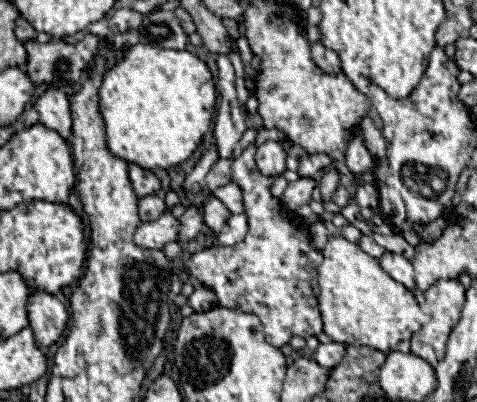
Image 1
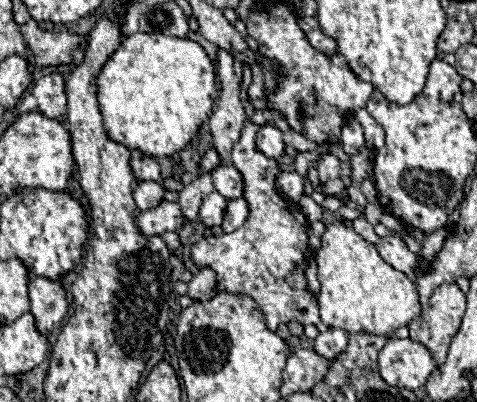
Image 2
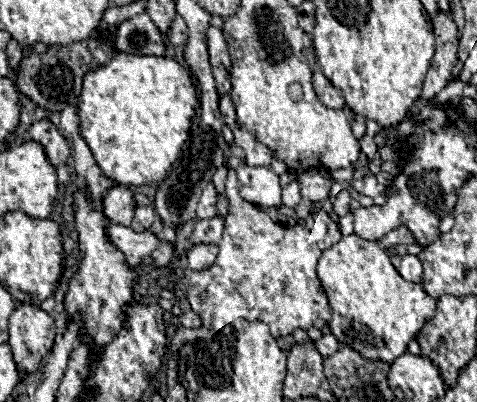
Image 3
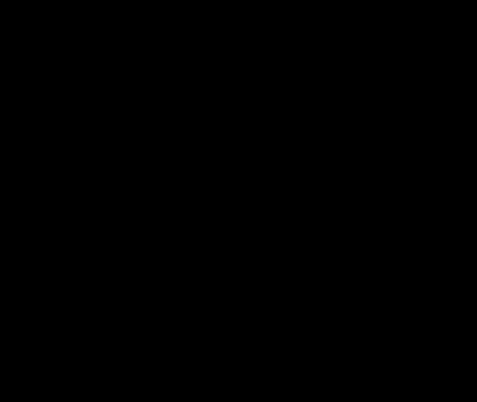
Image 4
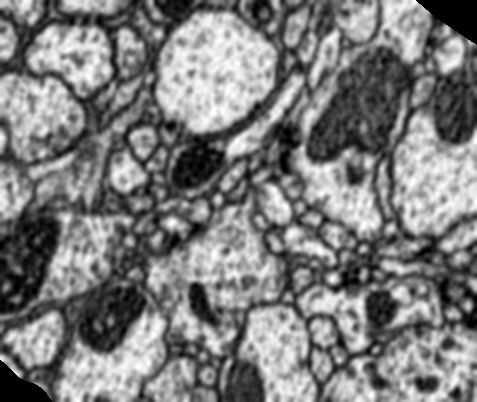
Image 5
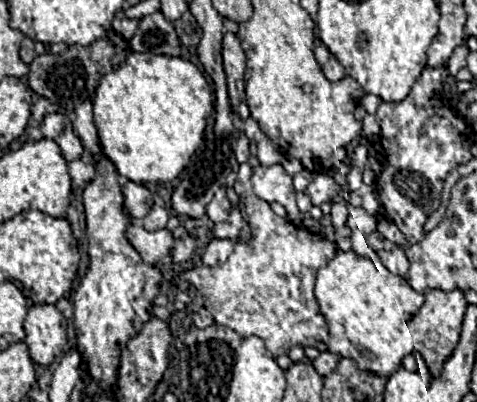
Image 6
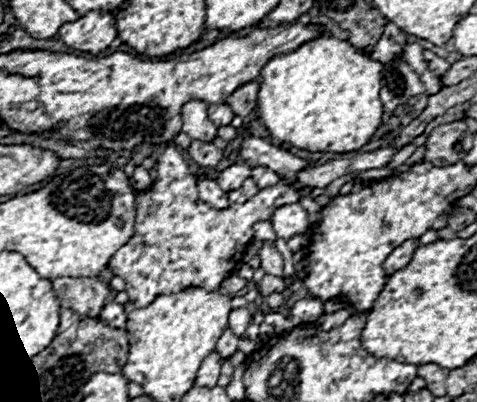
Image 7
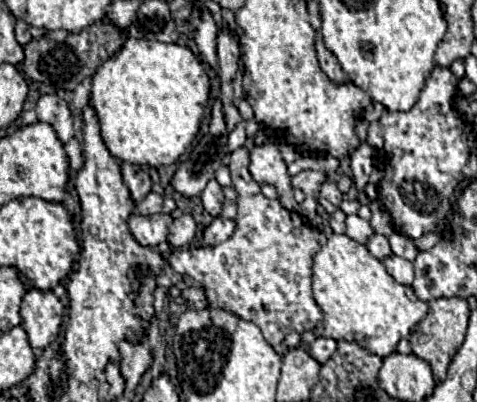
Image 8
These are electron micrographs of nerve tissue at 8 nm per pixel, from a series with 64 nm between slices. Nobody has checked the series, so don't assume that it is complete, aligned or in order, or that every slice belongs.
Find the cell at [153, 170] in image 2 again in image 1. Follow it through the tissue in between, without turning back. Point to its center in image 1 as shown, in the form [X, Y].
[145, 183]

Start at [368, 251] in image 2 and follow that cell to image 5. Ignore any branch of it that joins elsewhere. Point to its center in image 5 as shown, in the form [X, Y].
[270, 384]

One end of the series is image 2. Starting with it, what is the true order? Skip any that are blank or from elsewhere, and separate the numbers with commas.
2, 1, 7, 8, 6, 3, 5

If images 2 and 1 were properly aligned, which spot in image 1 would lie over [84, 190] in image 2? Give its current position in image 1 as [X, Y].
[86, 200]

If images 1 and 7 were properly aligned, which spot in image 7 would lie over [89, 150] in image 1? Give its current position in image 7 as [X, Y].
[268, 40]

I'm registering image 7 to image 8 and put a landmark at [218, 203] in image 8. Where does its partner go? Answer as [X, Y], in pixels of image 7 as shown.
[232, 181]

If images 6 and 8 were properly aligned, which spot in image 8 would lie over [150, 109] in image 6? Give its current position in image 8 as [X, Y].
[145, 97]

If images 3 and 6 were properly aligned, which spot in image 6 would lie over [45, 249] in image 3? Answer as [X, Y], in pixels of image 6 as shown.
[58, 252]

